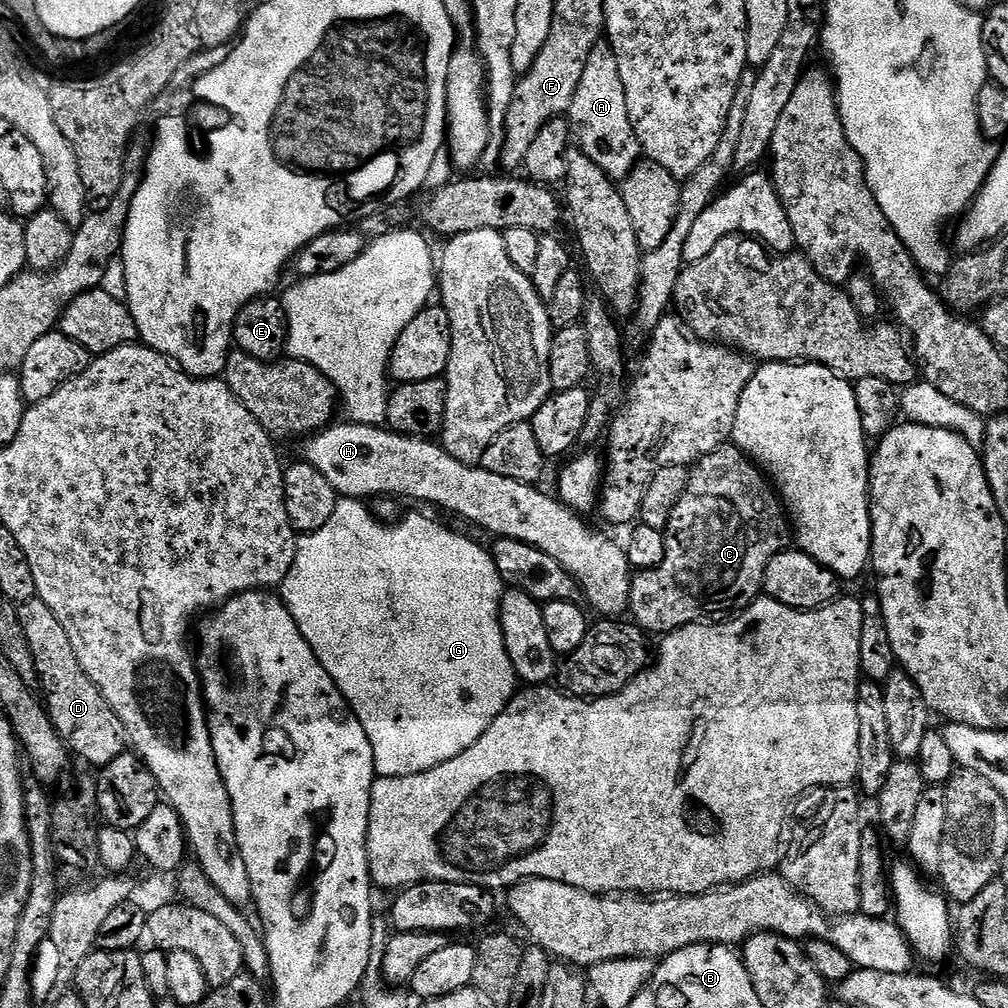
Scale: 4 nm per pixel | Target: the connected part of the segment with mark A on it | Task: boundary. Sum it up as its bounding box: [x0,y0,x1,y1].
[570,42,642,182]

